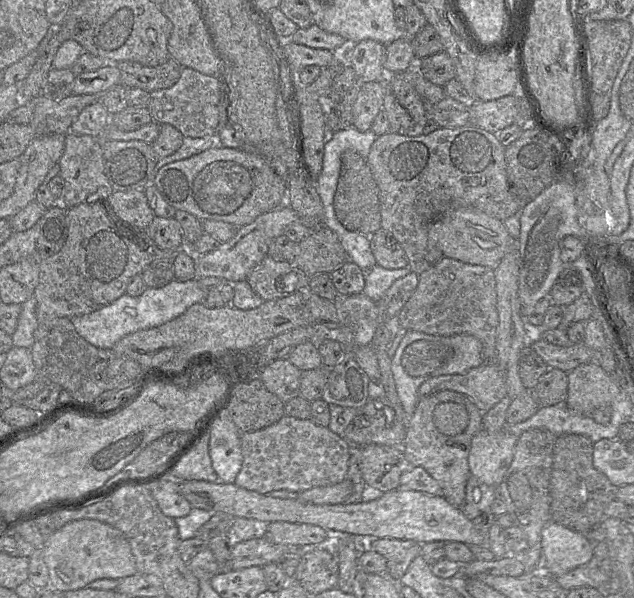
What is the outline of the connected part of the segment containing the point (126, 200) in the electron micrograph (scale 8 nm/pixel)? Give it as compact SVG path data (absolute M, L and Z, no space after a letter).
M112 191L106 202L112 206L116 216L120 217L123 221L131 224L132 226L137 227L138 229L148 229L155 217L143 191Z

